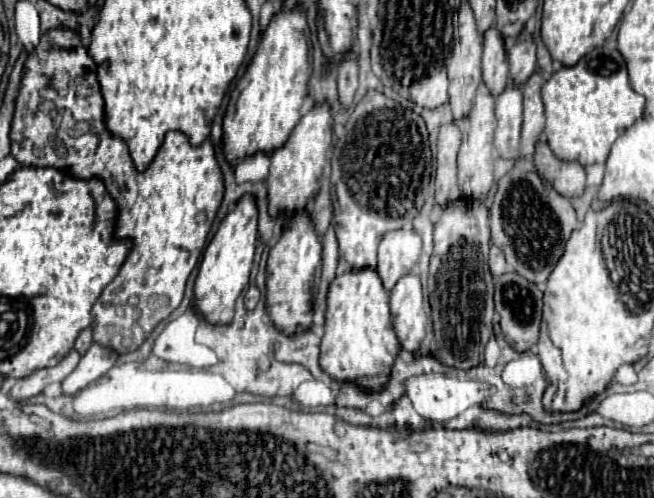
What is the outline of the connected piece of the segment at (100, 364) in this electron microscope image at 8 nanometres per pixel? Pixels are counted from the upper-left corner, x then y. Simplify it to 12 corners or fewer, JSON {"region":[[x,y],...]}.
{"region":[[98,344],[62,380],[70,396],[102,378],[116,364],[116,352]]}

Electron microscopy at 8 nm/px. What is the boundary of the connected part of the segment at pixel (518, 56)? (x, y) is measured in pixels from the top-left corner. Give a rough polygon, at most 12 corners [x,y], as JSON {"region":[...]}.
{"region":[[526,30],[508,44],[510,78],[524,84],[536,70],[536,46]]}

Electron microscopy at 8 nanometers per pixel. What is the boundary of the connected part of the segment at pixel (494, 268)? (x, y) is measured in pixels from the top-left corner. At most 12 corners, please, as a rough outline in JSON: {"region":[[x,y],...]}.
{"region":[[490,248],[490,272],[494,278],[506,272],[502,250]]}

